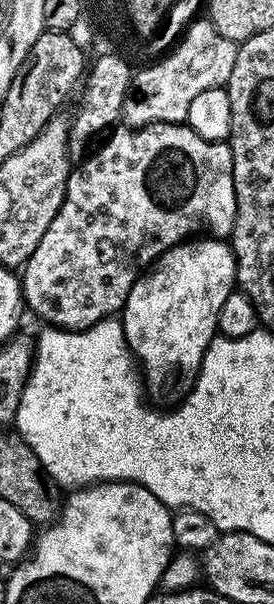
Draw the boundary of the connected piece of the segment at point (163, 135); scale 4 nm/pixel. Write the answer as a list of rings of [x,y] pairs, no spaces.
[[[187,123],[145,124],[135,130],[120,126],[107,140],[108,144],[101,143],[83,163],[69,171],[66,198],[54,222],[50,222],[50,230],[42,234],[38,250],[30,254],[22,269],[27,311],[41,316],[45,325],[65,328],[67,332],[81,332],[115,317],[138,277],[167,248],[197,234],[228,238],[235,226],[233,166],[227,143],[198,138]]]

